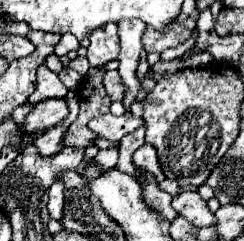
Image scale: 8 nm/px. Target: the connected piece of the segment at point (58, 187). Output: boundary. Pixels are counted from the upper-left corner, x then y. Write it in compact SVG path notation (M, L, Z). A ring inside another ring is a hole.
M54 181L54 185L48 189L50 201L48 201L48 211L50 217L60 221L62 219L62 207L64 207L64 185L60 181Z

